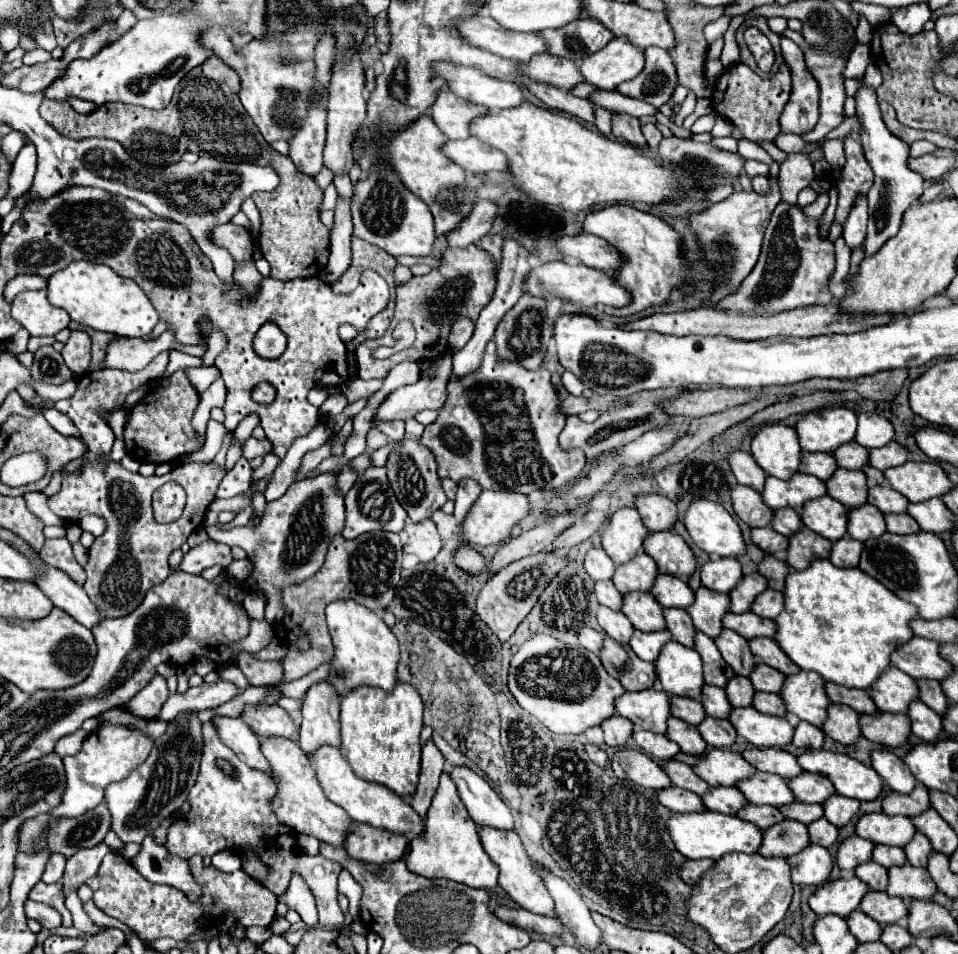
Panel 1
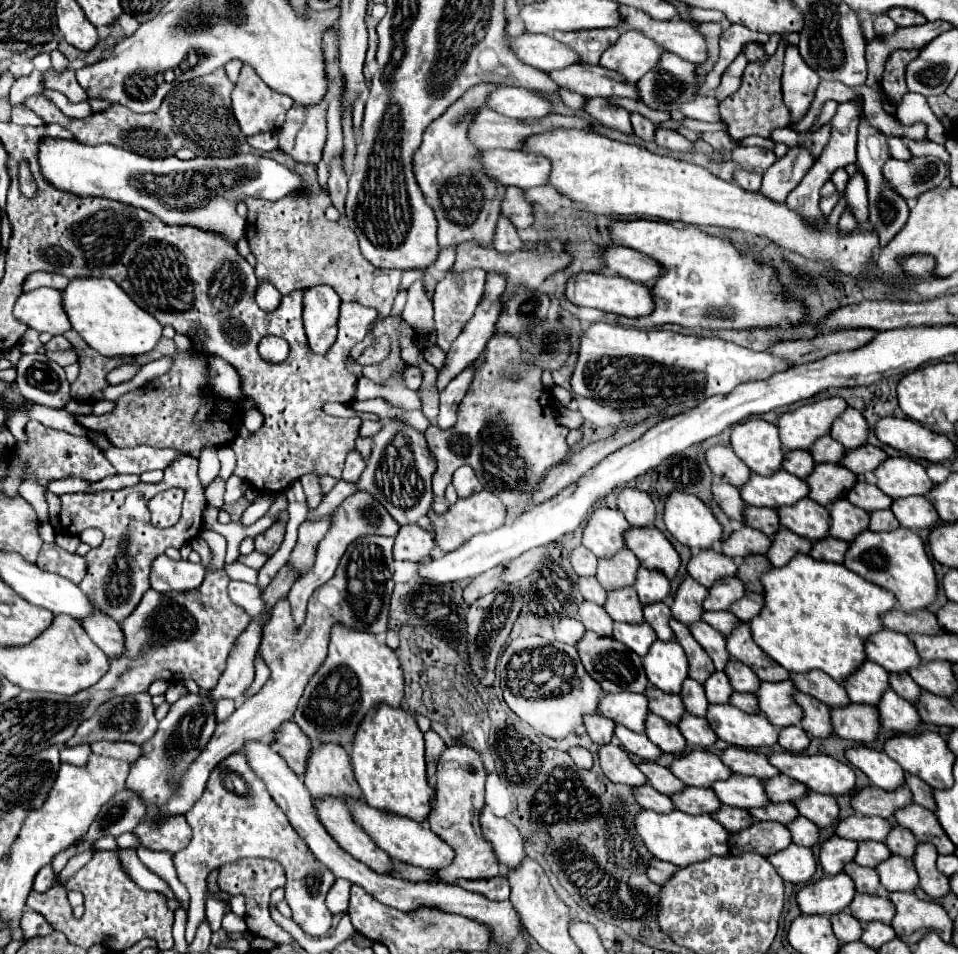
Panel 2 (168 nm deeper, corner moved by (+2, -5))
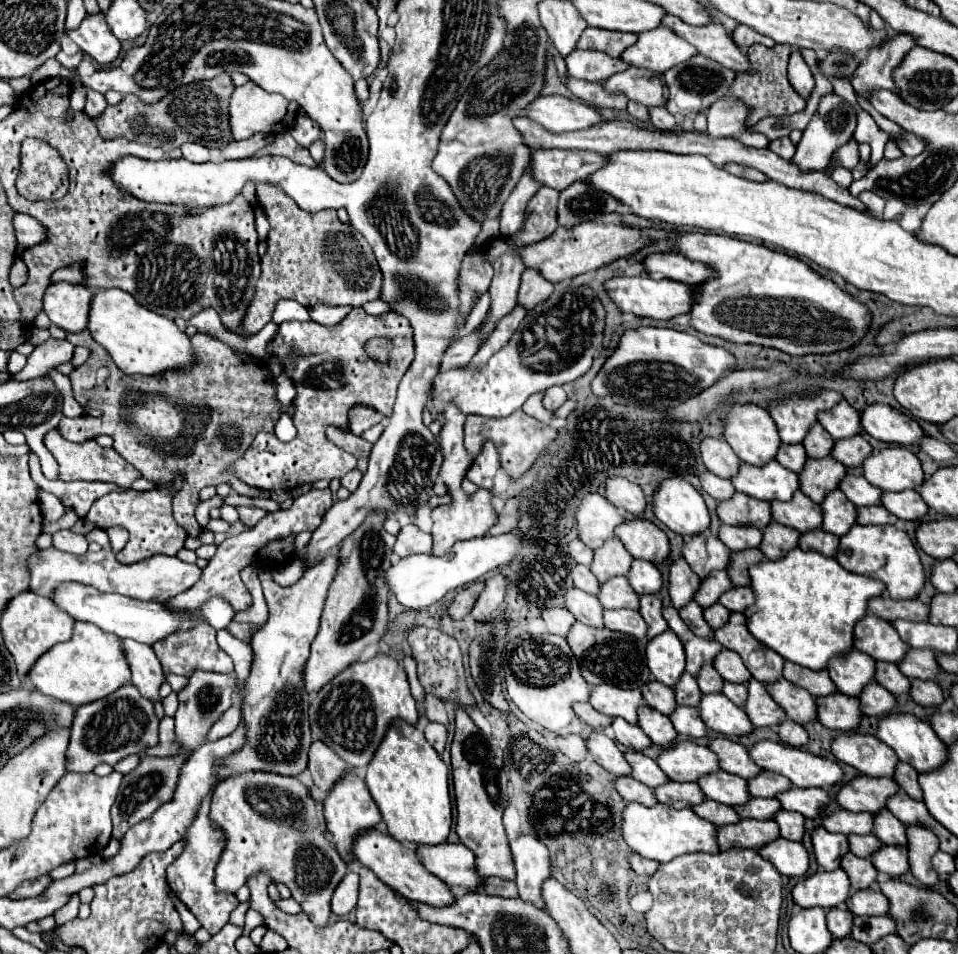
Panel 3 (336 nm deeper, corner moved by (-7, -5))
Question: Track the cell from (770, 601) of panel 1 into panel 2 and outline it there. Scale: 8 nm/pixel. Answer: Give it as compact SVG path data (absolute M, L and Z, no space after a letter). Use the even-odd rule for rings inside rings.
M744 593L742 599L738 599L736 603L732 603L732 607L728 607L730 613L734 613L740 621L748 623L752 617L756 617L756 613L760 613L760 609L764 607L764 597L760 593Z

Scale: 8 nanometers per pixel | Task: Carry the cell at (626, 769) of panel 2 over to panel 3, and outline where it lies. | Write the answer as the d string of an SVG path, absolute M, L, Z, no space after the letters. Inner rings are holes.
M593 731L587 739L587 749L591 753L591 757L603 767L607 769L611 775L615 777L625 777L631 775L631 767L625 761L623 751L617 747L617 743L607 737L603 731Z

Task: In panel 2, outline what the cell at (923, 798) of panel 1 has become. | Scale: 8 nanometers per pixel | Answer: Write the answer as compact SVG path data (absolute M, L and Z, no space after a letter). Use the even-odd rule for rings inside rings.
M862 787L860 791L854 793L852 797L852 809L860 815L876 815L882 819L892 819L894 809L906 807L912 803L912 795L908 787L896 787L896 791L884 791L880 787Z

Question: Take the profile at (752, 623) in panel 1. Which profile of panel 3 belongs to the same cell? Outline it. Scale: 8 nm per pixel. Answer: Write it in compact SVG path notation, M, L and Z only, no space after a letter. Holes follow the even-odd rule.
M715 603L713 607L707 607L705 609L705 621L713 627L713 629L719 629L719 627L725 627L725 623L729 621L729 611L725 607L721 607L721 603Z

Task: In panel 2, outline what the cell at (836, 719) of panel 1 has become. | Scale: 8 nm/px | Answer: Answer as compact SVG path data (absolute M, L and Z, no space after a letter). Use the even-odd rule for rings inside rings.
M796 691L792 695L794 703L802 709L802 723L800 727L810 735L810 737L828 737L832 733L832 721L830 721L830 709L820 703L818 699L812 699L810 695L804 695Z

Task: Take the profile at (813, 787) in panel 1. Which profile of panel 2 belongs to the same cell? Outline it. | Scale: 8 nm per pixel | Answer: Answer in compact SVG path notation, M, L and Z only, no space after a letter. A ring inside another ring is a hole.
M776 775L776 779L766 779L764 781L764 791L768 791L768 799L772 803L780 801L792 801L802 797L808 789L802 783L796 783L794 779L788 779L786 775Z

